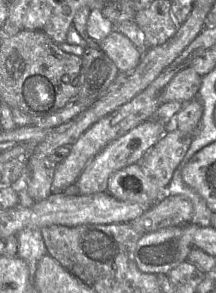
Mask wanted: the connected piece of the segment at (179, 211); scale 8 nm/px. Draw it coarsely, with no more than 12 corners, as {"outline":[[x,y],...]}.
{"outline":[[168,195],[130,221],[144,235],[191,222],[193,204]]}

